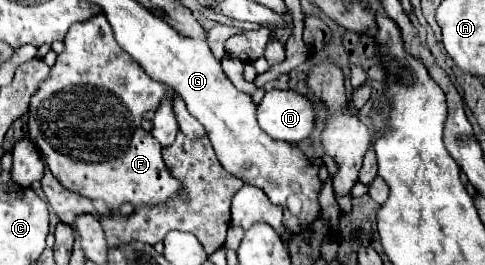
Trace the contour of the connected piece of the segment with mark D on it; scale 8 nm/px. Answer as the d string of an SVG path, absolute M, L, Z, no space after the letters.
M268 90L258 104L258 124L274 140L296 144L314 128L310 100L292 90Z

